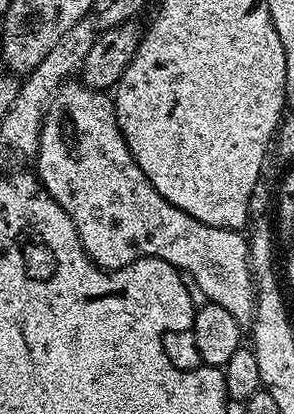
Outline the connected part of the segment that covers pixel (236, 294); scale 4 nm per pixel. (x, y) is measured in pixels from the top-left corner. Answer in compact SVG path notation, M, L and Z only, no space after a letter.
M75 79L56 90L44 111L38 161L39 180L73 219L83 250L94 265L124 269L142 257L165 259L197 283L210 304L225 307L233 319L247 323L255 316L248 238L237 229L209 227L160 195L137 167L119 130L115 102L106 92L89 89Z

